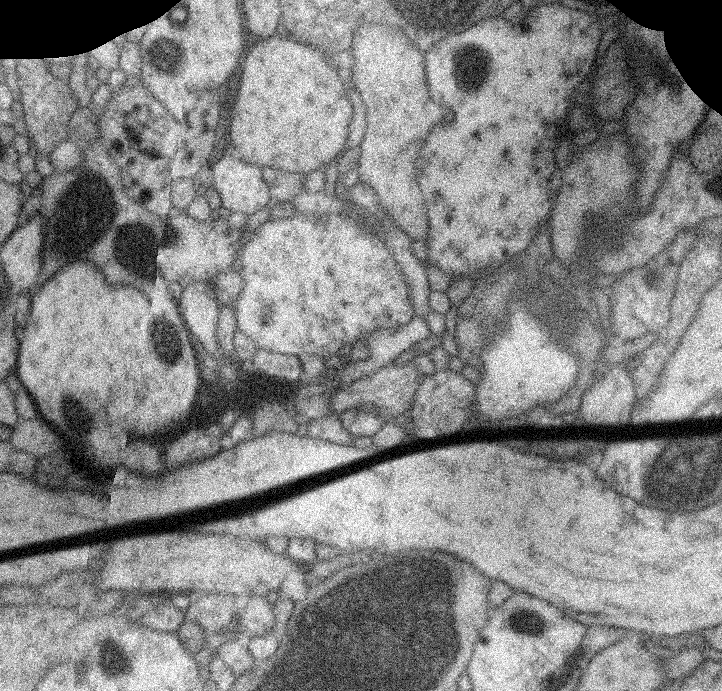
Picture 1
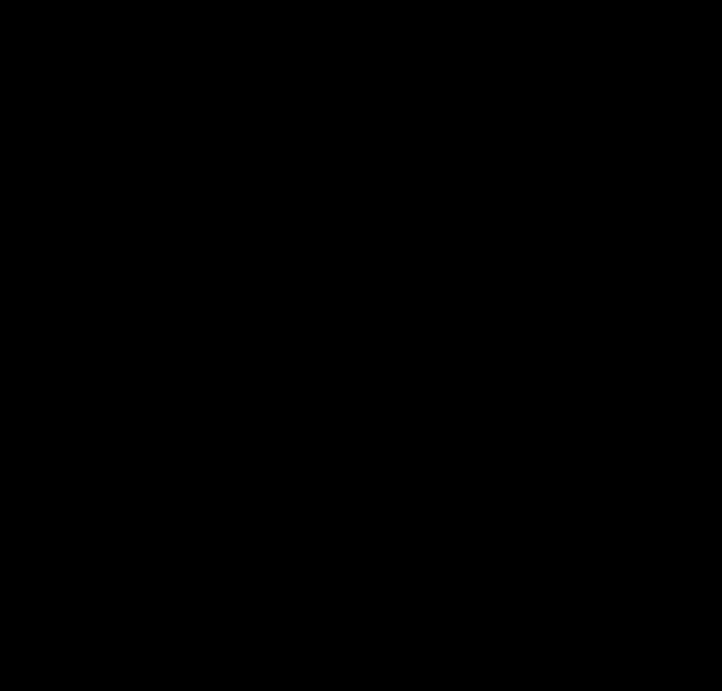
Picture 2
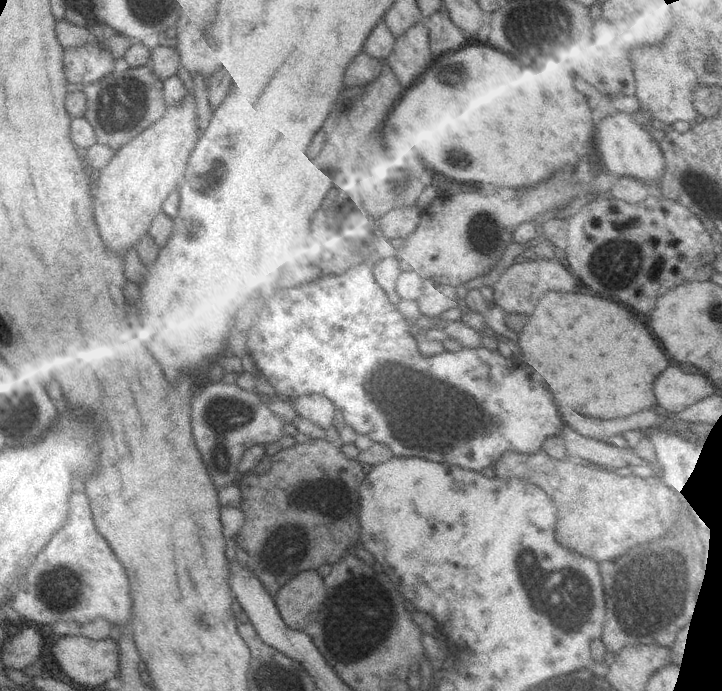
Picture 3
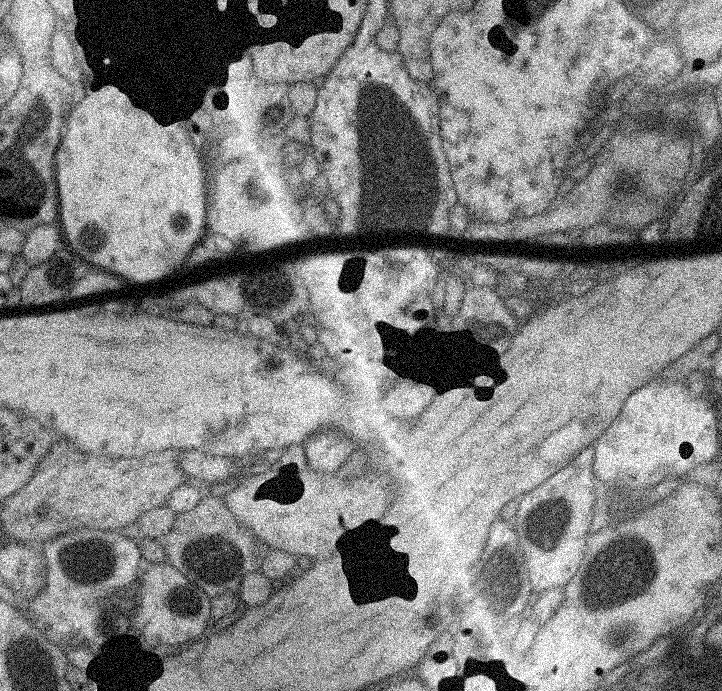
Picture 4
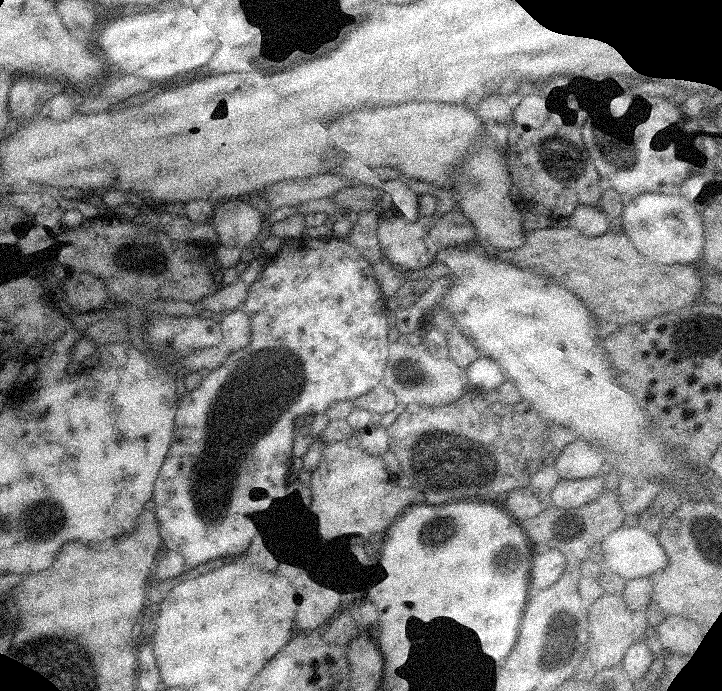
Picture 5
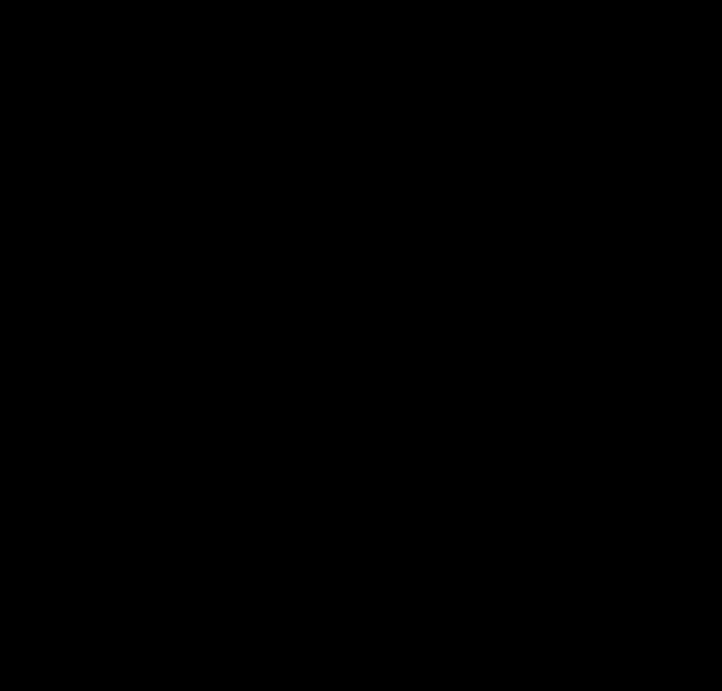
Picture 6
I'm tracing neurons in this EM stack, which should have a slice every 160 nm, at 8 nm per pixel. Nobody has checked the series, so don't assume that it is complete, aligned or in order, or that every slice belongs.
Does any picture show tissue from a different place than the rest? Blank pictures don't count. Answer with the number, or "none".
none

